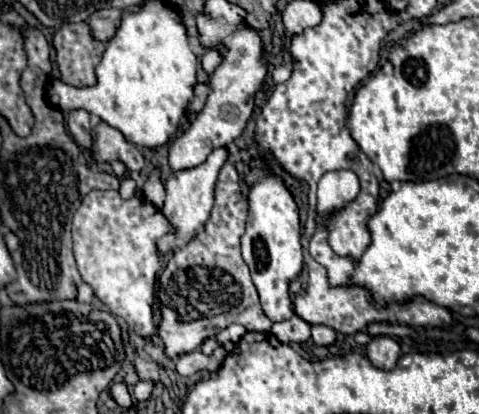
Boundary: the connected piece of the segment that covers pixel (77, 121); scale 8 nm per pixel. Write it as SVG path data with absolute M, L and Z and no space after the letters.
M72 110L68 116L68 130L74 136L76 144L82 148L92 146L90 138L90 114L86 110Z

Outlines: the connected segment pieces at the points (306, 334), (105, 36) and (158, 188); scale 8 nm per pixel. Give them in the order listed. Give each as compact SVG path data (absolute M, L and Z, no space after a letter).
M292 316L288 320L282 322L274 322L270 332L282 342L289 344L290 342L302 343L310 338L310 324L300 320L300 316Z
M116 8L94 12L88 20L94 38L100 42L108 42L120 26L120 18L122 18L122 10L116 10Z
M154 170L144 186L144 198L150 202L150 204L156 204L156 208L162 208L164 206L164 184L160 182L160 172Z

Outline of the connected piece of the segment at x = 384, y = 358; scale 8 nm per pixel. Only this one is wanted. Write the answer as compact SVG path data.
M374 336L368 342L366 350L370 362L380 370L392 370L396 366L396 360L400 356L400 346L390 336Z

